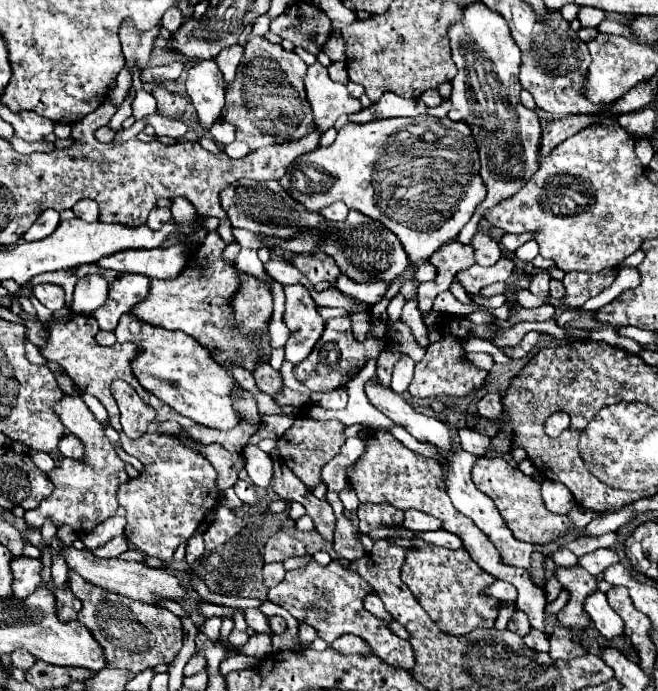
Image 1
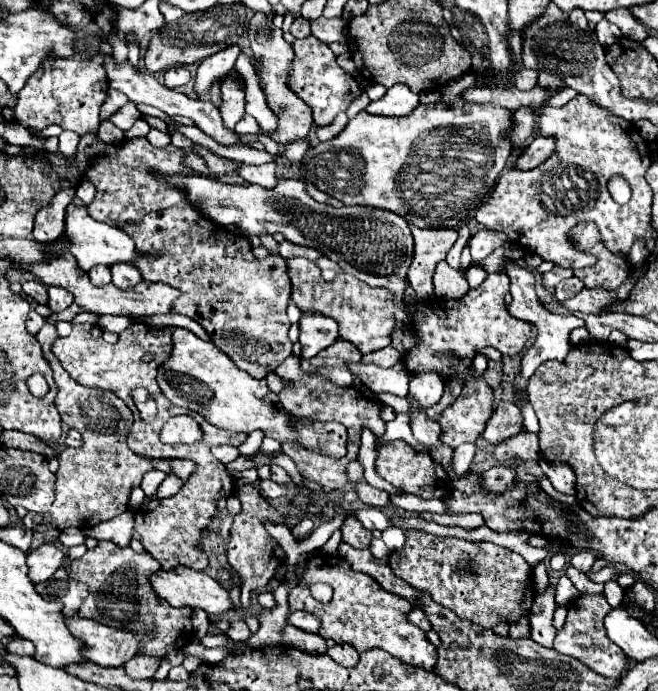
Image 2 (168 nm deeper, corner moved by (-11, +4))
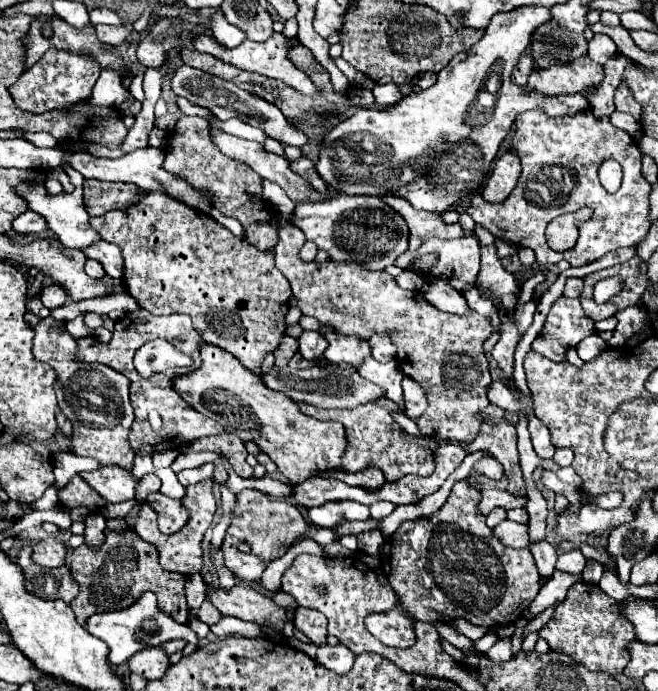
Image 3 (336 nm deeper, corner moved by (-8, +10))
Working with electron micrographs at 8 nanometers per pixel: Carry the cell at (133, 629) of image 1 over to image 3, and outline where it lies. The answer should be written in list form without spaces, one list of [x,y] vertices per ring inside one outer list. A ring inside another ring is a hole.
[[[106,529],[106,541],[100,549],[90,549],[88,545],[80,545],[78,549],[74,549],[70,557],[70,573],[80,585],[78,597],[70,603],[80,625],[86,625],[86,619],[94,613],[128,607],[134,601],[134,597],[140,597],[144,591],[152,591],[156,593],[156,597],[180,597],[180,623],[188,621],[184,575],[160,569],[156,547],[148,545],[142,537],[136,537],[136,531],[132,529]]]

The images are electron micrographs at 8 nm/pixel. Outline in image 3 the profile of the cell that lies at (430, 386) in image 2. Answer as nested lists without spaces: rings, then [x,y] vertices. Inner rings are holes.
[[[404,377],[402,381],[402,387],[404,387],[404,415],[410,417],[412,421],[418,421],[418,417],[424,413],[424,409],[428,407],[428,401],[426,401],[426,393],[422,391],[422,387],[410,379],[410,377]]]

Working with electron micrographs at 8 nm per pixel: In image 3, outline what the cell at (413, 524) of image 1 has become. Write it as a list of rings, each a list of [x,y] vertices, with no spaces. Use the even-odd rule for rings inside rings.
[[[486,489],[482,491],[482,503],[480,503],[480,513],[488,515],[494,507],[502,507],[504,511],[514,509],[514,507],[524,507],[524,499],[520,501],[518,497],[512,497],[506,491],[498,491],[498,489]]]

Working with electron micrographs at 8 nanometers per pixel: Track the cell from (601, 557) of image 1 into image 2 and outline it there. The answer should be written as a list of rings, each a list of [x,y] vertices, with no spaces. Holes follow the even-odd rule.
[[[581,551],[581,553],[575,553],[575,555],[571,557],[571,565],[577,567],[579,571],[587,573],[587,571],[591,569],[591,565],[595,563],[595,559],[597,559],[595,553],[591,553],[591,551]]]

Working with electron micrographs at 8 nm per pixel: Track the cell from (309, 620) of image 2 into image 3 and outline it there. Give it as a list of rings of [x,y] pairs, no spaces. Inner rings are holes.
[[[300,607],[294,613],[294,625],[310,637],[314,645],[326,645],[326,617],[320,611]]]

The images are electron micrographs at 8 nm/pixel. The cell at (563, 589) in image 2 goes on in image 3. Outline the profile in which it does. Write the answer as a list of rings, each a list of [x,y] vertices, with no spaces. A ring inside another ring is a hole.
[[[550,607],[550,609],[546,609],[544,613],[540,613],[536,619],[532,619],[526,627],[524,627],[524,631],[522,631],[522,639],[528,635],[528,633],[534,633],[534,631],[538,631],[538,629],[542,629],[548,621],[550,621],[550,617],[552,617],[552,613],[554,613],[554,607]]]

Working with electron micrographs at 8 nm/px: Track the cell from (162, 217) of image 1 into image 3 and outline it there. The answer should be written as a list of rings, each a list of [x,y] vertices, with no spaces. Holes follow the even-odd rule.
[[[146,193],[128,209],[114,209],[100,217],[90,217],[90,225],[104,241],[116,243],[122,249],[122,281],[128,285],[128,293],[142,309],[156,315],[190,315],[196,331],[206,343],[232,353],[250,371],[256,371],[258,365],[262,365],[264,355],[278,347],[286,331],[284,319],[292,291],[288,279],[274,267],[272,251],[258,251],[254,245],[240,241],[240,237],[218,225],[210,215],[188,209],[188,205],[164,193]]]

